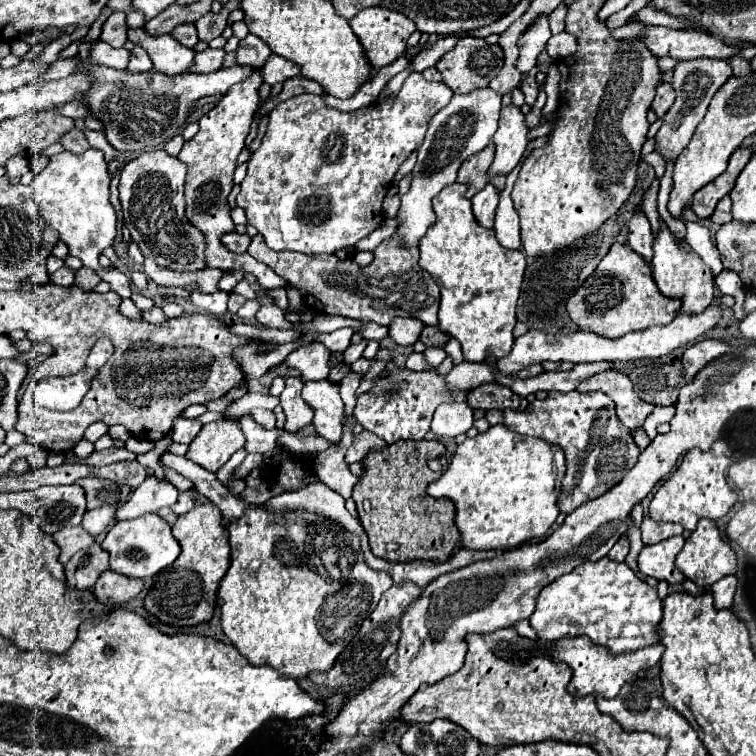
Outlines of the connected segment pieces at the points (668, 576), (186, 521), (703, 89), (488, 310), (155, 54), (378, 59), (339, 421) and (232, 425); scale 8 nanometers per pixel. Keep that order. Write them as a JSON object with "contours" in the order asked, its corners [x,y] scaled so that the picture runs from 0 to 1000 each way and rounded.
{"contours":[[[[890,709],[864,722],[853,722],[845,733],[845,754],[866,767],[880,767],[885,772],[901,772],[906,762],[893,751],[893,735],[903,725],[903,709]]],[[[282,667],[258,669],[253,677],[234,685],[229,693],[229,709],[239,720],[239,735],[226,746],[226,751],[221,751],[221,757],[213,759],[210,770],[197,778],[189,804],[216,825],[237,831],[271,825],[282,817],[287,796],[284,786],[292,765],[303,754],[306,741],[306,725],[292,677]]],[[[922,77],[922,79],[906,79],[898,82],[890,98],[890,116],[896,122],[893,138],[885,143],[885,148],[874,156],[877,164],[866,180],[866,201],[872,201],[882,214],[893,214],[896,206],[906,198],[906,193],[911,190],[922,164],[930,159],[938,135],[943,132],[946,122],[970,101],[970,90],[962,79],[933,79],[933,77]]],[[[615,243],[589,246],[573,262],[573,280],[578,283],[575,296],[565,304],[565,310],[554,317],[554,352],[565,357],[578,378],[583,381],[583,407],[581,407],[581,434],[591,439],[597,447],[607,450],[612,460],[612,474],[620,479],[639,479],[642,474],[663,474],[671,471],[679,460],[679,431],[681,431],[681,402],[689,386],[689,373],[694,362],[694,336],[684,331],[665,328],[652,304],[644,304],[631,296],[623,267],[612,259],[618,251]]],[[[171,37],[171,53],[189,61],[202,82],[202,90],[216,98],[229,101],[247,95],[258,77],[258,69],[234,58],[234,53],[229,53],[226,45],[200,48],[189,37]]],[[[483,11],[462,32],[480,61],[483,77],[488,79],[491,90],[496,90],[496,93],[522,82],[538,66],[538,50],[549,42],[546,26],[541,26],[538,21],[533,21],[528,16],[512,13],[512,11]]],[[[435,503],[403,505],[401,529],[414,540],[414,566],[422,577],[446,587],[454,566],[454,529],[448,513]]],[[[290,556],[271,561],[261,579],[250,587],[247,606],[276,624],[287,624],[316,593],[321,593],[324,577],[313,558]]]]}

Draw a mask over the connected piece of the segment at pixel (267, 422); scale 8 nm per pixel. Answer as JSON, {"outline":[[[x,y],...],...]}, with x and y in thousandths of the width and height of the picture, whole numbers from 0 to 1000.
{"outline":[[[335,540],[335,542],[324,545],[324,548],[329,548],[343,563],[347,563],[352,569],[358,569],[365,565],[364,550],[361,550],[358,542],[351,542],[351,540]]]}

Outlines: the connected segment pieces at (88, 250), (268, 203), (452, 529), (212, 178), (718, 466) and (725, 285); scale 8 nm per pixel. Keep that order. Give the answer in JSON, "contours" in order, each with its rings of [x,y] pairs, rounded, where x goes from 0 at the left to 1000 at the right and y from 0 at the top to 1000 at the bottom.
{"contours":[[[[118,196],[110,204],[81,201],[67,206],[65,217],[46,230],[41,249],[54,286],[78,307],[81,317],[91,328],[91,336],[104,341],[115,354],[127,357],[134,369],[144,374],[147,384],[165,396],[175,388],[171,369],[156,356],[139,356],[131,349],[134,333],[149,323],[155,310],[155,286],[144,267],[144,241],[147,235],[136,212],[136,201]]],[[[546,95],[533,108],[533,116],[530,116],[530,122],[522,130],[515,130],[512,135],[488,138],[488,140],[475,143],[470,148],[448,148],[448,146],[440,146],[440,143],[435,143],[430,138],[430,132],[425,127],[417,127],[417,124],[396,124],[396,127],[388,127],[388,130],[372,135],[356,151],[356,164],[353,164],[353,172],[351,172],[351,177],[345,183],[345,193],[340,196],[340,201],[327,214],[327,233],[319,241],[319,254],[313,257],[313,272],[319,272],[324,278],[329,296],[343,304],[343,310],[348,312],[348,317],[353,320],[353,325],[358,331],[385,331],[385,333],[401,333],[401,336],[411,336],[414,339],[414,336],[440,336],[446,331],[470,325],[478,315],[488,312],[507,294],[507,280],[504,280],[507,275],[504,275],[504,270],[507,270],[509,254],[512,254],[512,249],[515,249],[515,243],[517,243],[525,222],[544,206],[546,198],[554,198],[554,190],[560,188],[562,175],[565,175],[567,159],[573,156],[575,148],[581,148],[583,143],[589,143],[594,138],[597,127],[599,127],[599,122],[589,111],[583,111],[583,108],[565,108],[560,103],[560,98]]],[[[557,582],[557,585],[522,585],[501,593],[501,598],[488,598],[480,614],[480,627],[467,646],[467,661],[472,667],[475,690],[488,712],[491,730],[515,743],[544,743],[544,741],[575,741],[589,743],[602,722],[607,720],[607,701],[602,696],[602,669],[597,661],[578,661],[565,656],[565,640],[581,632],[581,624],[570,624],[565,619],[565,608],[570,603],[586,606],[589,590],[578,582]]],[[[345,90],[335,93],[335,101],[329,101],[329,106],[321,106],[319,111],[308,111],[308,116],[303,116],[303,122],[290,132],[290,138],[266,156],[263,161],[266,172],[261,175],[255,185],[242,190],[242,198],[234,209],[247,217],[247,241],[245,241],[247,288],[255,294],[255,299],[261,299],[271,310],[271,320],[274,320],[271,336],[274,336],[276,354],[290,354],[295,360],[306,360],[306,357],[335,360],[335,365],[343,368],[343,376],[348,381],[361,382],[377,380],[377,370],[372,365],[361,360],[352,349],[345,352],[329,336],[303,333],[292,323],[292,312],[298,307],[311,304],[311,296],[306,291],[306,275],[300,270],[300,259],[308,249],[306,238],[313,222],[313,206],[321,198],[321,188],[329,177],[332,159],[345,138],[345,130],[343,130],[345,111],[348,111]]],[[[948,582],[935,598],[927,598],[922,593],[911,595],[903,603],[896,622],[866,651],[858,667],[858,685],[864,685],[869,693],[898,690],[906,701],[914,701],[914,704],[927,685],[935,685],[935,688],[956,685],[975,661],[975,653],[964,646],[959,635],[959,622],[970,611],[972,611],[970,595],[956,582]]],[[[958,356],[944,370],[955,389],[967,390],[972,394],[974,399],[968,409],[972,421],[980,425],[987,418],[983,409],[987,384],[980,369],[972,360]]]]}

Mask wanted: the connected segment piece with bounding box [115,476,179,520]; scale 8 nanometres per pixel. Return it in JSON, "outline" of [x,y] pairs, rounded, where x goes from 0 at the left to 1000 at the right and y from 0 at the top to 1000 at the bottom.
{"outline":[[[200,630],[176,648],[173,659],[152,677],[152,688],[171,688],[192,677],[208,677],[216,669],[229,669],[234,656],[237,648],[226,638]]]}

